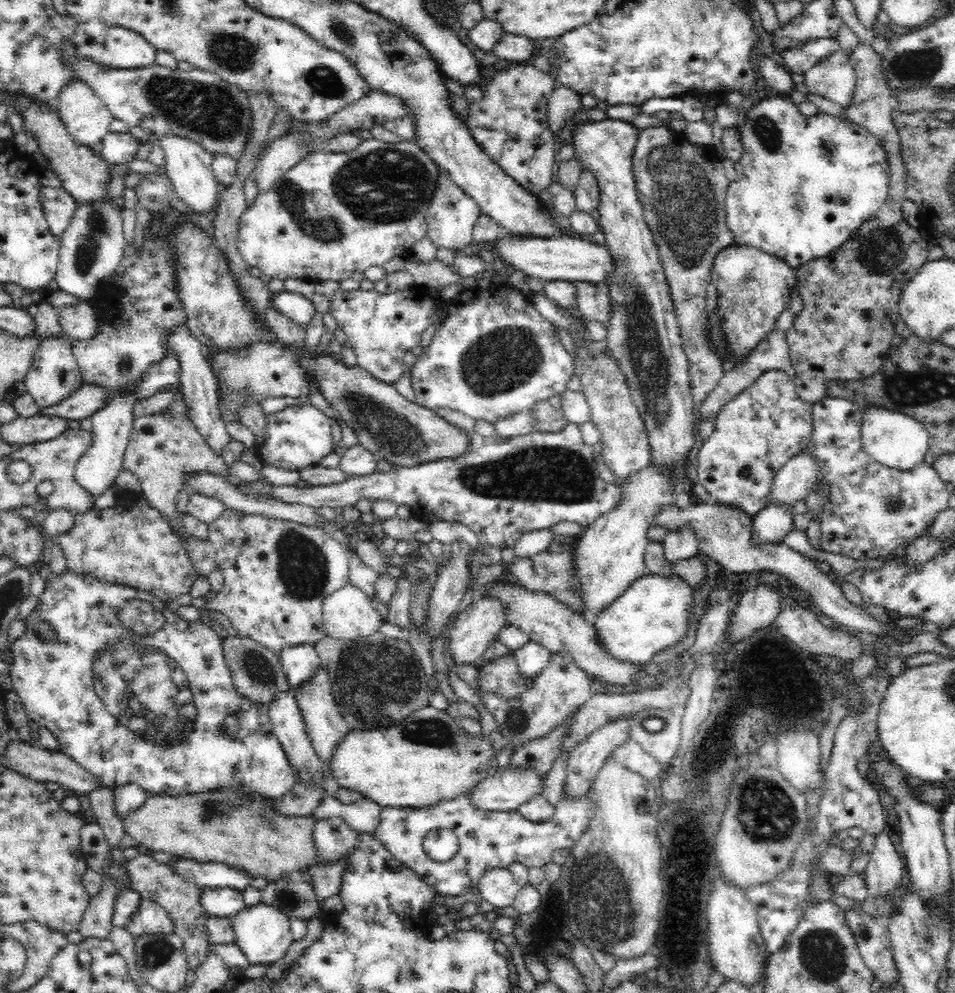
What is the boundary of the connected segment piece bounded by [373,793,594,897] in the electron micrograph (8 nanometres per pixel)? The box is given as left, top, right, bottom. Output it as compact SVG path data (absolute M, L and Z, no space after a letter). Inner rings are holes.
M468 793L429 807L380 807L380 824L373 833L397 860L420 875L436 894L443 897L462 896L472 892L478 886L480 877L490 869L509 869L514 862L526 866L528 870L542 869L552 861L554 850L570 849L580 840L592 814L594 805L590 803L588 794L573 801L562 796L554 814L546 822L534 824L524 819L517 810L507 813L480 811L470 803ZM434 829L448 829L458 837L459 849L452 860L435 862L425 854L423 840Z

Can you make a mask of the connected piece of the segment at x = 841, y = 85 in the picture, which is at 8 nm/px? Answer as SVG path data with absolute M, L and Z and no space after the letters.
M839 48L805 72L802 89L848 110L854 98L856 79L855 68L851 65L847 52Z

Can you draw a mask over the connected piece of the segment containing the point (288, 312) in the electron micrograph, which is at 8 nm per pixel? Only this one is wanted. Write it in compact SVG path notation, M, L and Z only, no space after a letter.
M286 290L273 294L268 307L304 328L310 323L315 312L310 299Z

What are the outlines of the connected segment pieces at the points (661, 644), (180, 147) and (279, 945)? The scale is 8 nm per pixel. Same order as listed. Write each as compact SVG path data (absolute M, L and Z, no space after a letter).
M674 573L668 577L647 574L637 579L616 602L612 602L592 621L598 639L606 645L610 654L620 661L644 665L657 652L676 646L686 636L692 612L694 592L686 580L682 582Z
M166 136L160 140L164 157L166 157L165 172L171 181L174 193L180 198L180 201L188 205L190 213L194 212L198 216L206 214L214 204L218 203L222 190L212 169L213 155L204 151L200 144L191 142L186 138Z
M260 902L254 906L246 906L238 914L235 914L230 924L234 929L234 943L238 945L248 963L270 964L285 956L290 944L295 940L291 935L288 916L276 910L276 907Z

